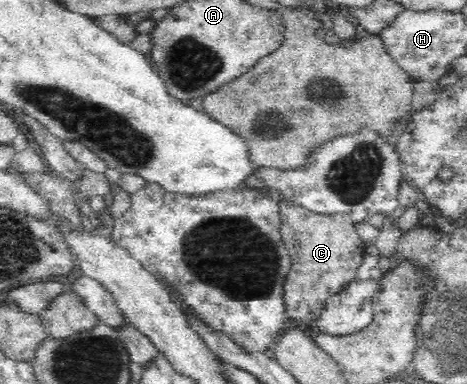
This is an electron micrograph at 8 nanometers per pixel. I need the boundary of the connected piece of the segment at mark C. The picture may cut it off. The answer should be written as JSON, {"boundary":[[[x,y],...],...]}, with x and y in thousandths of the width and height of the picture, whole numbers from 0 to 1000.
{"boundary":[[[602,521],[602,609],[621,661],[621,693],[604,740],[604,779],[619,854],[662,854],[681,831],[700,781],[762,719],[782,672],[786,635],[760,596],[752,555],[685,555],[636,523]]]}

